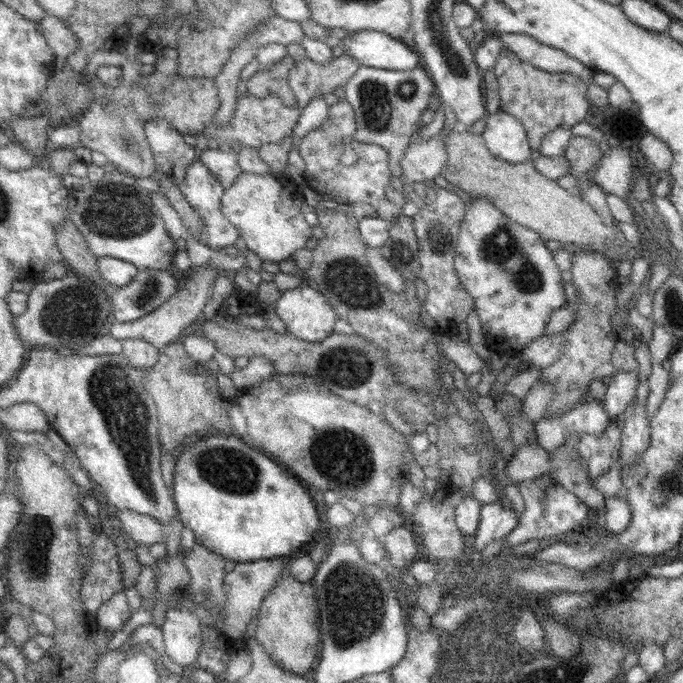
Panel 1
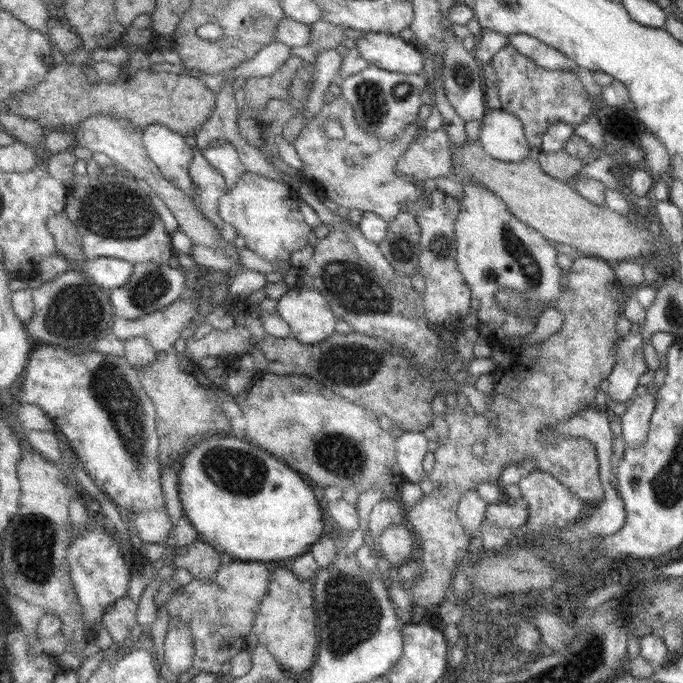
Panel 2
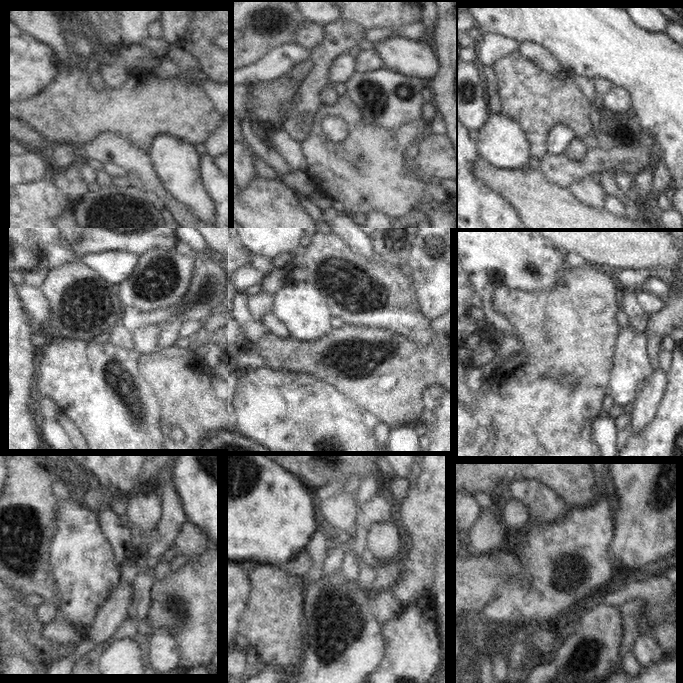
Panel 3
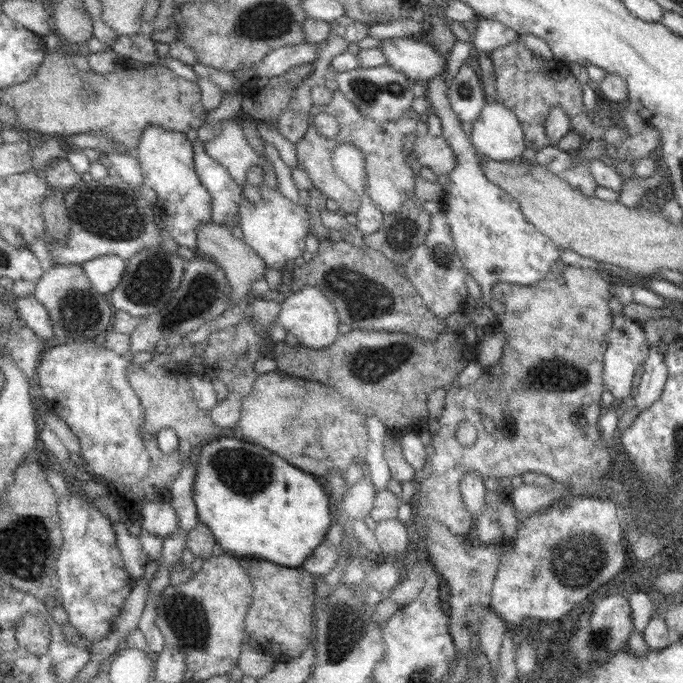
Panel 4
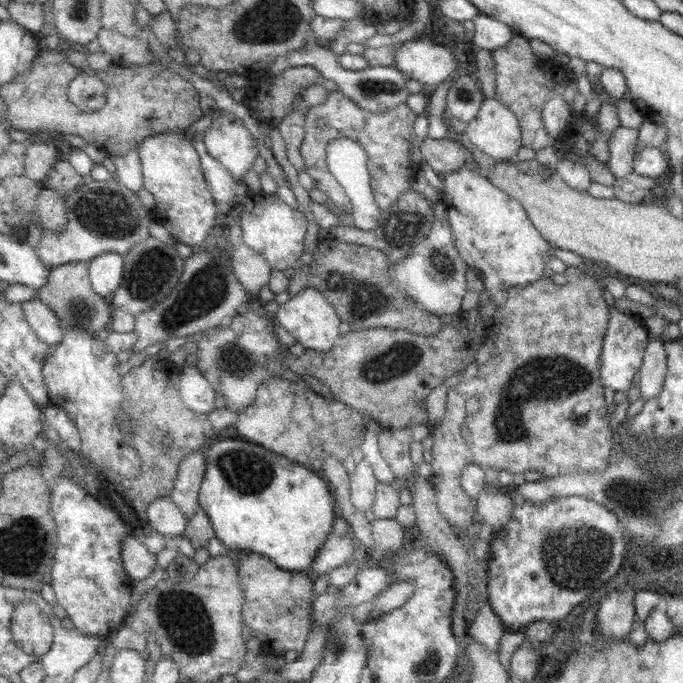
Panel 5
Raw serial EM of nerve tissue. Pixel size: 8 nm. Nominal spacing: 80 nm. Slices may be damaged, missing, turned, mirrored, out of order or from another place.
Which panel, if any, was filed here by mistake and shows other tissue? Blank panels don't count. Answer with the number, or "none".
none

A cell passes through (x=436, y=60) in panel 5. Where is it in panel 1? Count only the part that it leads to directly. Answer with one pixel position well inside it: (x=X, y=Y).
(x=374, y=49)

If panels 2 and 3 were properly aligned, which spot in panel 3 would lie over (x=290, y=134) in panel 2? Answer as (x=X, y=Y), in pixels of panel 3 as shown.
(x=296, y=135)

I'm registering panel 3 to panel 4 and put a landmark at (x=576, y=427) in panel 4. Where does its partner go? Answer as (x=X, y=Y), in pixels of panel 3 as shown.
(x=579, y=431)

